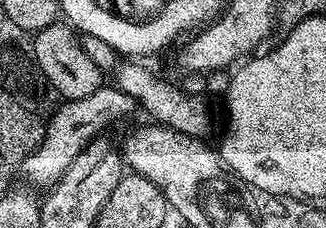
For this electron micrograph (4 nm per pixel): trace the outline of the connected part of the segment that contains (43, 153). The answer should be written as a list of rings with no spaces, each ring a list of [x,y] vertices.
[[[103,84],[84,98],[65,100],[60,104],[61,106],[46,121],[45,136],[39,148],[21,163],[24,176],[43,188],[42,190],[51,188],[66,174],[71,162],[87,143],[92,142],[104,131],[102,129],[105,125],[137,110],[134,98],[127,96],[113,84]]]

